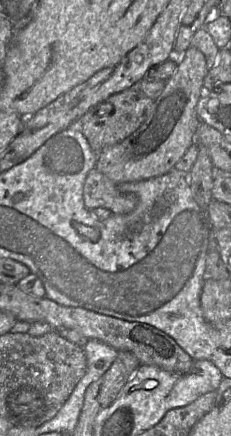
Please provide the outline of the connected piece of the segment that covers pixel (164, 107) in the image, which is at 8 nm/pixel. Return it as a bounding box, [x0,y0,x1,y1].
[96,46,208,184]

